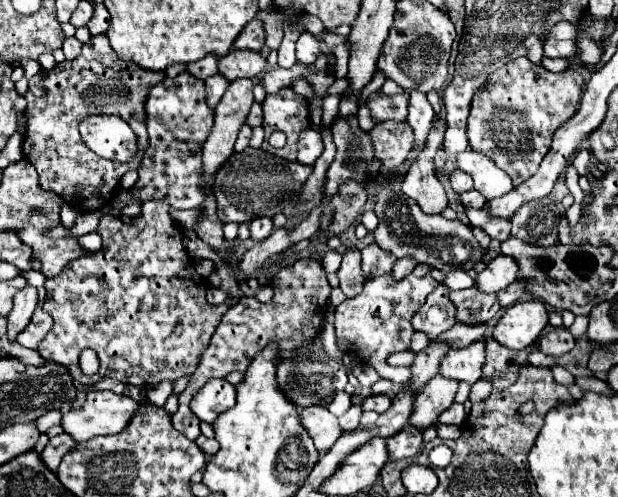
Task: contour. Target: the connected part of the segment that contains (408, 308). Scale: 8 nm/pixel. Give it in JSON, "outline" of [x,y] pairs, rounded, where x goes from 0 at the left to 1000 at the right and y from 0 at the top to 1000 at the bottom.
{"outline":[[[623,549],[617,557],[594,561],[587,586],[578,598],[558,602],[542,622],[542,666],[549,682],[565,690],[561,710],[574,718],[587,738],[604,738],[620,763],[636,767],[642,779],[655,775],[662,767],[662,738],[636,738],[626,730],[626,722],[636,710],[662,706],[665,678],[672,670],[665,642],[678,626],[681,610],[688,610],[688,598],[707,573],[710,565],[704,565],[697,553],[659,553],[655,561],[642,565],[633,549]]]}

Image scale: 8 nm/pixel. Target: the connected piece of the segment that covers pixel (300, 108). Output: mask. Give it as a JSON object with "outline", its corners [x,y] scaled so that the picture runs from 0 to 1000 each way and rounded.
{"outline":[[[471,171],[455,175],[426,203],[426,231],[429,276],[435,276],[442,264],[458,264],[464,272],[464,292],[458,300],[445,300],[445,312],[464,324],[481,324],[484,268],[500,256],[497,199],[487,195]]]}

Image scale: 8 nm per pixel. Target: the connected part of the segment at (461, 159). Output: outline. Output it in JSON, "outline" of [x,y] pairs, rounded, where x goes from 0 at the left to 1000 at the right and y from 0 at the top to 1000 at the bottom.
{"outline":[[[756,300],[756,304],[743,308],[739,312],[739,336],[765,356],[769,380],[785,400],[801,400],[801,396],[820,392],[833,376],[827,368],[824,352],[817,352],[817,344],[801,336],[801,328],[788,312],[778,312],[775,304]]]}

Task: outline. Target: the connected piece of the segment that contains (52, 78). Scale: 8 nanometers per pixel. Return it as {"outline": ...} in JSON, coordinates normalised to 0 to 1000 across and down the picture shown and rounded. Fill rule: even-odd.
{"outline":[[[173,70],[149,72],[146,82],[134,91],[133,103],[121,123],[92,127],[86,139],[79,139],[79,143],[66,139],[57,155],[50,155],[47,183],[40,191],[40,199],[44,199],[40,223],[47,231],[47,247],[44,247],[47,268],[40,272],[40,284],[37,284],[37,308],[60,340],[66,376],[95,388],[115,416],[121,416],[134,429],[154,425],[154,421],[163,421],[167,412],[173,412],[176,400],[193,384],[193,360],[209,340],[225,340],[231,304],[241,296],[241,276],[238,276],[238,256],[235,256],[235,199],[238,199],[241,183],[254,167],[261,167],[261,159],[267,159],[264,143],[257,143],[257,147],[254,143],[209,143],[206,131],[196,123],[196,115],[183,103],[183,95],[176,95]],[[154,227],[193,231],[196,239],[202,239],[209,247],[209,256],[222,272],[222,288],[225,288],[225,308],[215,320],[215,328],[183,328],[183,324],[154,316],[154,308],[144,296],[138,296],[125,252],[141,231],[154,231]]]}

